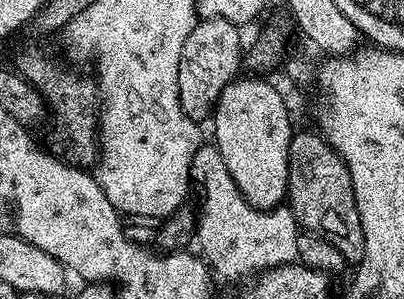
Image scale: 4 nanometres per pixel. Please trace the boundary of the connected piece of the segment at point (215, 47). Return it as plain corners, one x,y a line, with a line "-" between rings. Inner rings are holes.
226,18
197,19
194,30
190,30
190,38
186,38
186,46
182,46
182,62
178,62
178,102
182,102
182,110
186,118
197,122
204,122
213,115
218,98
222,90
234,79
242,68
242,48
240,52
240,32
237,25

